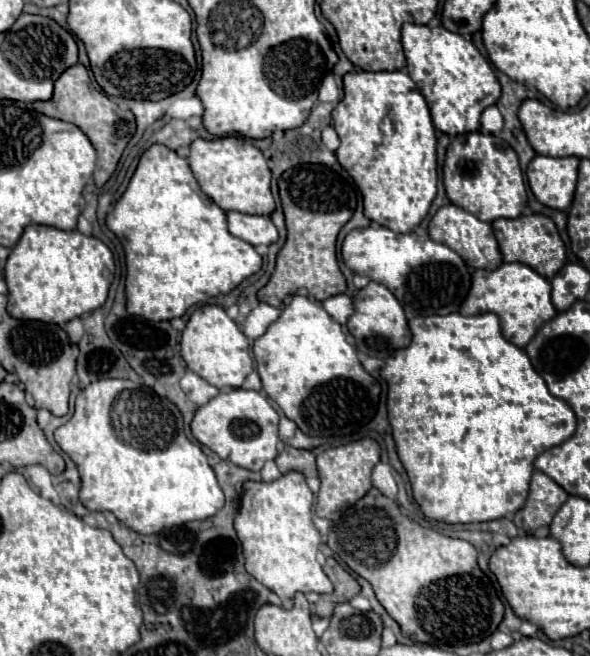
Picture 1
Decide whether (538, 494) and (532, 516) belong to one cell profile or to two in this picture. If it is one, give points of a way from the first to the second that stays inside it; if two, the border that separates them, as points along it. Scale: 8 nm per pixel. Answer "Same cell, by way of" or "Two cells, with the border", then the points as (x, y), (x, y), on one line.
Same cell, by way of (530, 509)

